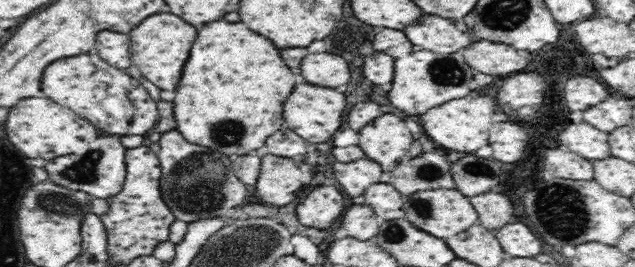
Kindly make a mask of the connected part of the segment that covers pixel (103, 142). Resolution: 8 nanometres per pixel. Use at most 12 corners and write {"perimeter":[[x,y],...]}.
{"perimeter":[[101,134],[84,156],[46,164],[49,180],[93,198],[118,194],[126,147]]}

